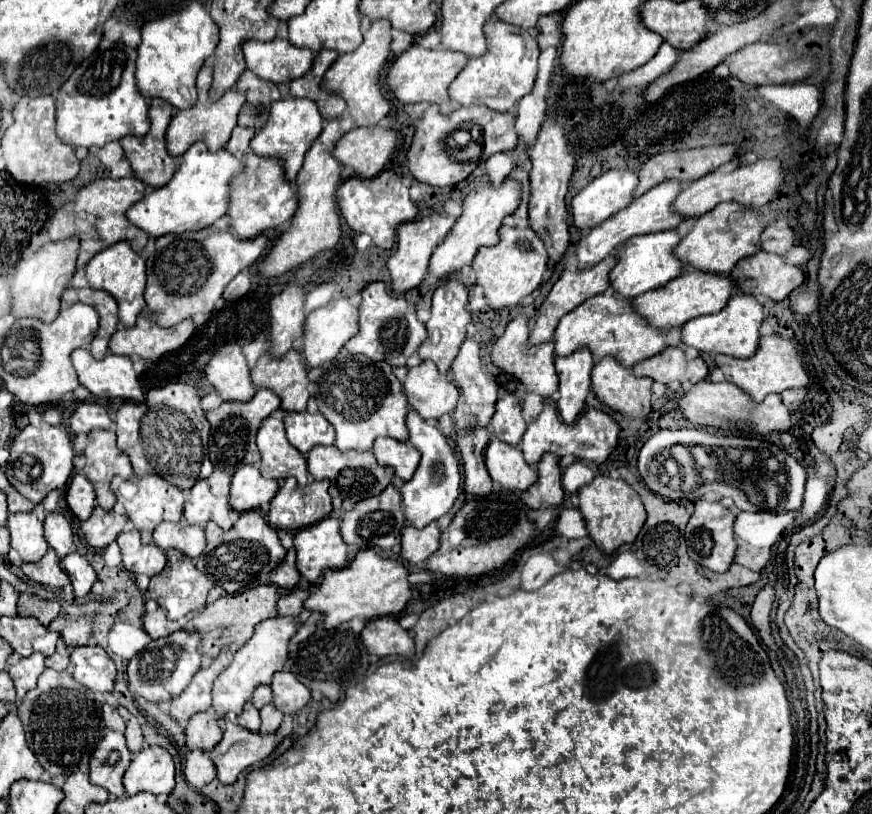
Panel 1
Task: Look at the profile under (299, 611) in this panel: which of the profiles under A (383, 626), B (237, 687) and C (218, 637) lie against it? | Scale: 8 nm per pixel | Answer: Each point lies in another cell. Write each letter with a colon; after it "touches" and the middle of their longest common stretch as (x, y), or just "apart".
A: apart
B: touches (291, 617)
C: touches (277, 606)

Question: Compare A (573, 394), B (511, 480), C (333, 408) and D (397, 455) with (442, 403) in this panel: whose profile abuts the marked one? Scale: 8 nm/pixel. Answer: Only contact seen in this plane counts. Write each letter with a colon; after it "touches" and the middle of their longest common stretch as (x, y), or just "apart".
A: apart
B: apart
C: touches (404, 392)
D: apart

